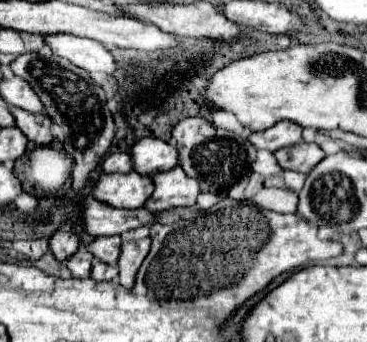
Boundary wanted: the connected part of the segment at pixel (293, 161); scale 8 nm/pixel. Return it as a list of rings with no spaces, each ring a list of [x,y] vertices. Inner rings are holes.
[[[302,142],[302,144],[296,144],[292,148],[282,148],[282,150],[274,152],[274,156],[282,169],[308,174],[326,154],[318,144]]]

